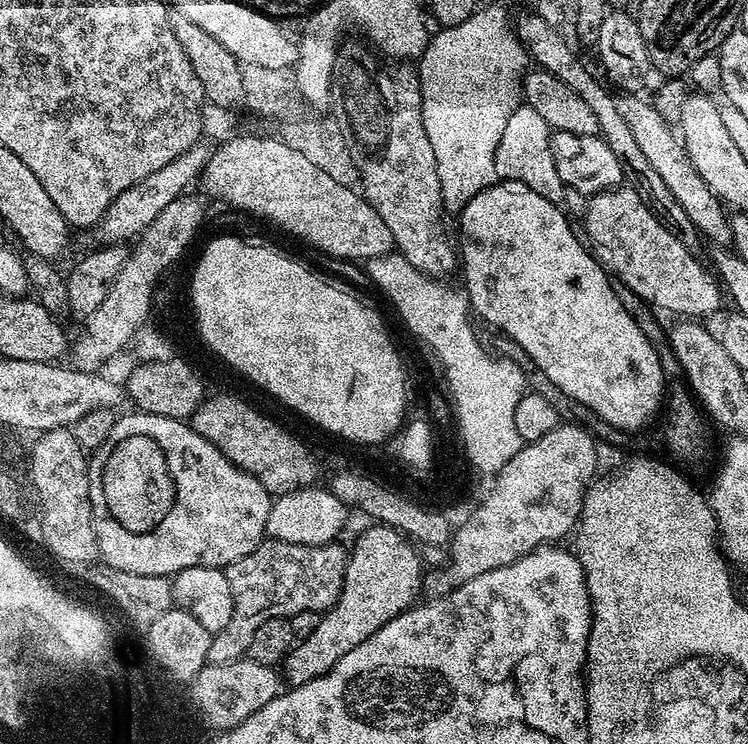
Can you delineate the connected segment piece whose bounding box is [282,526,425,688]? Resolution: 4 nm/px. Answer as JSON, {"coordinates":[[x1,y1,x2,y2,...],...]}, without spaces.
{"coordinates":[[371,526,356,540,352,552,347,553,344,561,344,585,340,591,338,602,321,615,318,626,308,636,293,644,288,656,282,662,282,680,288,688,297,688,322,674,329,672,338,662,338,658,350,654,354,646,362,646,370,634,374,634,386,622,390,622,395,616,408,611,417,603,420,588,422,592,422,577,425,575,424,568,420,565,420,556,412,549,413,543,404,533,391,527]]}

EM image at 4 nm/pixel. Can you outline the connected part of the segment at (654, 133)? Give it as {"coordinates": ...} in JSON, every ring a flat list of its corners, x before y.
{"coordinates":[[620,94,616,96,618,114,630,125,630,131,634,133,634,142,642,150,642,154,650,162,650,167,662,178,666,190,674,194,674,202,686,210,686,218,694,222,696,229,700,231,705,241,713,240,716,246,728,246,732,243,732,234,728,225,729,213,725,205,706,186,702,174,694,170,694,162,690,162,690,154,686,154,684,142,680,139,677,129,657,110,651,99,643,100,640,94]]}

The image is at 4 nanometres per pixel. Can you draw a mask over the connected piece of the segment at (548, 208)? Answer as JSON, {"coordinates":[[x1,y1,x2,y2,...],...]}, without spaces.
{"coordinates":[[497,182,486,190,482,190,474,198,470,198,468,203,459,209,458,260,462,265,462,272,464,268,462,288,467,295,471,311,477,317,480,315,486,323,497,324,521,348,519,351,523,355,529,356,540,367,542,374,546,374,546,378,550,378,550,382,554,382,554,386,558,386,558,390,562,390,562,394,566,394,571,400,582,406,586,406,599,420,606,421,613,430,620,431,621,428,624,432,636,432,639,428,646,427,655,418,656,411,659,410,663,400,665,403,666,373,664,365,660,363,654,346,650,346,646,334,642,334,638,322,634,322,634,318,626,310,626,306,622,306,622,302,618,302,618,294,614,294,612,285,613,277,609,275,604,265,592,252,591,256,584,249,583,242,576,237,576,232,572,229,571,222,564,217,562,209,560,204,551,204,549,200,542,198,542,194,531,192,526,185,511,182]]}

